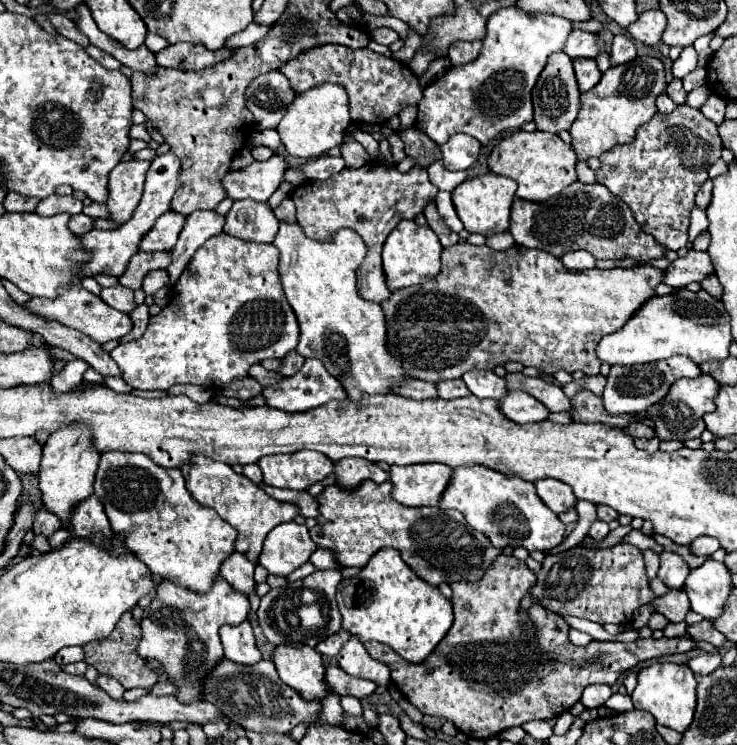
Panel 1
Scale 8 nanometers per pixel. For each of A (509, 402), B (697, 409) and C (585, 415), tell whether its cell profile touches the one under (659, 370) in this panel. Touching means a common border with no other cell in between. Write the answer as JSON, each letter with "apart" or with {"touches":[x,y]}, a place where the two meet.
{"A":"apart","B":{"touches":[669,389]},"C":{"touches":[615,414]}}

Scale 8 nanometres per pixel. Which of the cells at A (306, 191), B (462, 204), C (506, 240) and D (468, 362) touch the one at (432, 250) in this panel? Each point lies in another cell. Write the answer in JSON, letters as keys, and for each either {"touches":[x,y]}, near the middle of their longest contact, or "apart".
{"A":{"touches":[382,249]},"B":"apart","C":"apart","D":{"touches":[428,281]}}

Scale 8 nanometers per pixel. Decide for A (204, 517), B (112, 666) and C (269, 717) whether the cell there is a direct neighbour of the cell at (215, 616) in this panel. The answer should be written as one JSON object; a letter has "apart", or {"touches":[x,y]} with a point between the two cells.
{"A":{"touches":[191,590]},"B":{"touches":[138,643]},"C":{"touches":[207,676]}}

